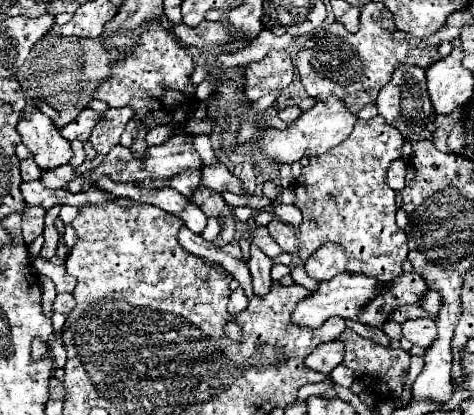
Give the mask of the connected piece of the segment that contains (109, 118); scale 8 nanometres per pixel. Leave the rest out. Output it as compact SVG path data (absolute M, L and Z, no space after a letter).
M111 108L103 114L101 122L93 128L89 142L93 144L97 156L95 160L86 161L75 171L77 175L82 175L87 170L93 170L103 161L103 156L119 142L125 124L129 122L129 118L133 118L133 110L131 108Z

